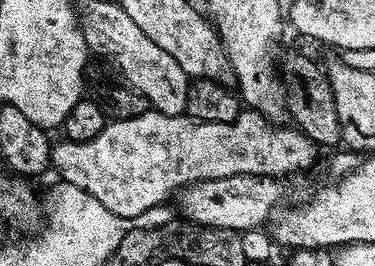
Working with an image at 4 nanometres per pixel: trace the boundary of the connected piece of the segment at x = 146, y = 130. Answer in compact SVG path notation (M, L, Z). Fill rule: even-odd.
M253 110L239 111L238 117L232 122L221 124L220 122L208 122L202 124L198 120L191 120L189 116L183 114L180 116L169 116L163 112L149 111L140 114L136 118L128 118L127 120L111 120L107 123L104 130L100 130L100 134L96 134L96 138L92 138L88 142L72 142L63 139L62 144L55 143L52 148L52 168L58 171L65 183L72 186L78 186L81 190L87 191L96 198L101 205L106 206L113 214L123 216L126 219L136 218L137 216L145 217L148 212L152 211L157 204L162 204L166 199L173 197L175 194L187 188L189 184L196 182L204 182L205 180L215 180L216 178L228 178L229 176L272 176L275 178L287 178L293 172L302 172L305 168L310 168L314 164L314 152L316 153L316 145L307 138L303 132L298 131L297 127L282 128L286 126L275 126L271 121L266 120L259 112Z

